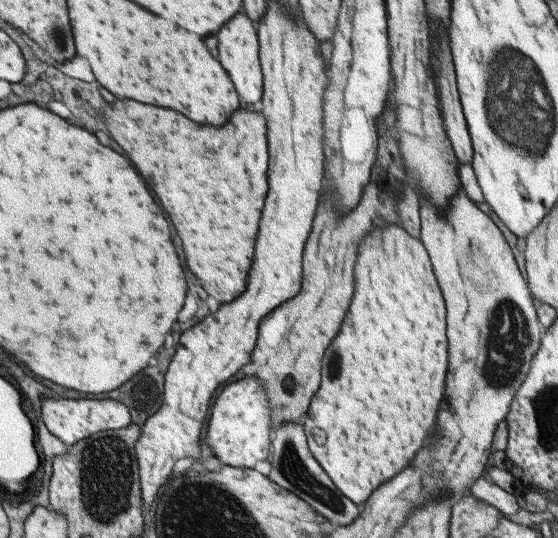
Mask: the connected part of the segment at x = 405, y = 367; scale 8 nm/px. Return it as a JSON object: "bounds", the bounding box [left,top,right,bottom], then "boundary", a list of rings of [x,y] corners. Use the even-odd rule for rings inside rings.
{"bounds":[301,223,446,504],"boundary":[[[386,223],[380,227],[372,227],[358,244],[356,251],[356,298],[352,298],[352,310],[348,310],[348,322],[340,326],[340,334],[336,335],[336,342],[332,342],[332,350],[324,354],[324,370],[320,370],[320,390],[312,396],[312,406],[308,406],[308,418],[303,418],[301,425],[306,434],[306,444],[316,462],[328,475],[332,484],[353,503],[364,504],[372,491],[382,485],[384,481],[396,476],[396,472],[402,472],[402,468],[408,464],[408,460],[414,456],[414,452],[420,448],[422,438],[426,436],[426,430],[430,429],[436,406],[442,396],[442,384],[446,374],[446,336],[444,336],[444,300],[441,292],[438,292],[436,280],[432,276],[428,256],[420,244],[420,240],[410,236],[406,231],[394,223]]]}

